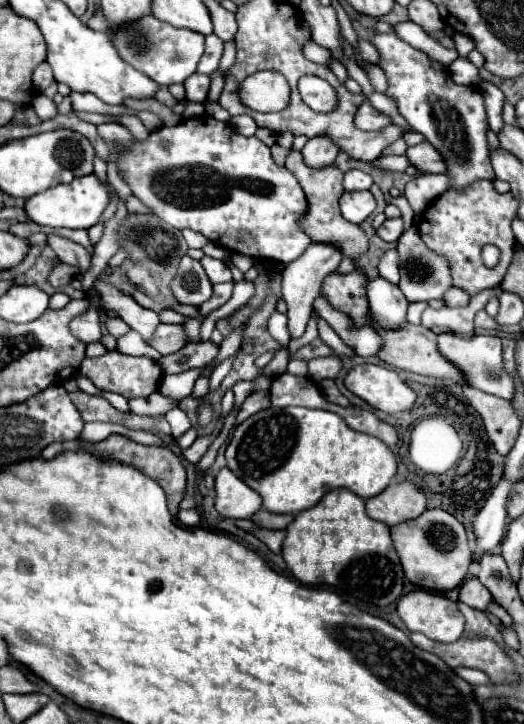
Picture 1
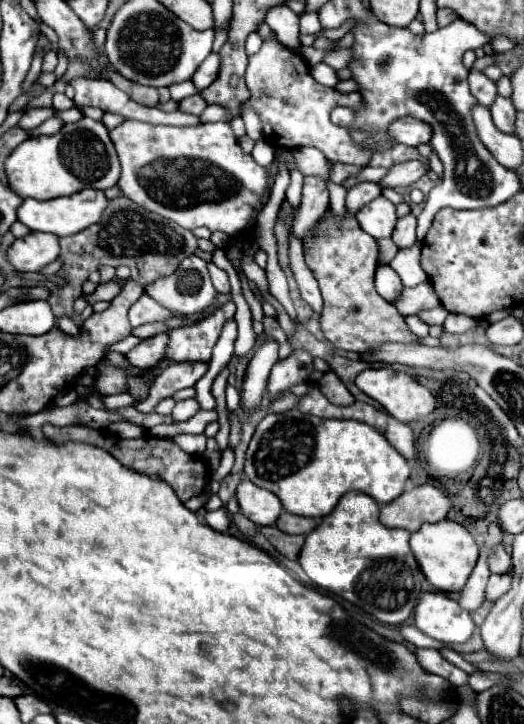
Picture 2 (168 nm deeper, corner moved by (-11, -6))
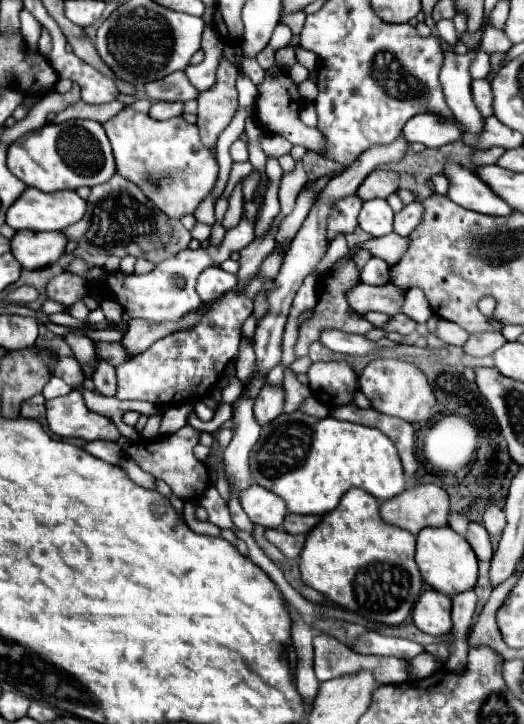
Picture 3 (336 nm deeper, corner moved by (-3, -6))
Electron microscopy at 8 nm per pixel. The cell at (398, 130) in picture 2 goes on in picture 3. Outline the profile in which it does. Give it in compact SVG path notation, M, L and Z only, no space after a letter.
M421 113L411 117L405 123L401 133L405 135L409 143L423 143L425 147L437 149L457 141L461 135L461 129L455 121L443 121L441 117L435 117L433 113Z

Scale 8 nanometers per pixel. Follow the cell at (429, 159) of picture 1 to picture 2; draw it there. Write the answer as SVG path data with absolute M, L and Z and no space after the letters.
M405 161L399 165L393 165L387 175L379 181L381 189L397 189L397 187L407 187L421 179L425 175L425 165L421 161Z

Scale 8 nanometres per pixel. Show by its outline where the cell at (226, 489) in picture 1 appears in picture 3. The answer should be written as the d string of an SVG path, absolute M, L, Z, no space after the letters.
M251 485L243 493L239 493L239 501L247 517L261 527L277 529L287 515L287 507L283 505L283 501L279 501L279 497L259 485Z

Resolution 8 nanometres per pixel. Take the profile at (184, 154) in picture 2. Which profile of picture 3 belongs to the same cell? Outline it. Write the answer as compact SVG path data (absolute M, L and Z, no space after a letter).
M125 107L103 123L103 127L113 147L117 173L135 183L167 217L181 219L183 215L193 215L201 201L215 189L219 177L215 149L205 147L197 125L185 123L183 117L155 121L145 113Z

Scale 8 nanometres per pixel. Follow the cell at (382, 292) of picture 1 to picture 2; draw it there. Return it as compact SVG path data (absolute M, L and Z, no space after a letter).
M379 265L375 271L375 289L387 301L395 301L403 289L399 275L389 265Z

